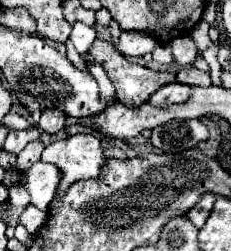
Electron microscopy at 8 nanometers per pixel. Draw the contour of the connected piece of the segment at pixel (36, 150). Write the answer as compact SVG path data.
M31 141L19 155L17 155L17 169L19 171L27 171L33 163L37 163L39 161L39 157L41 157L41 151L43 151L43 143L41 141Z

